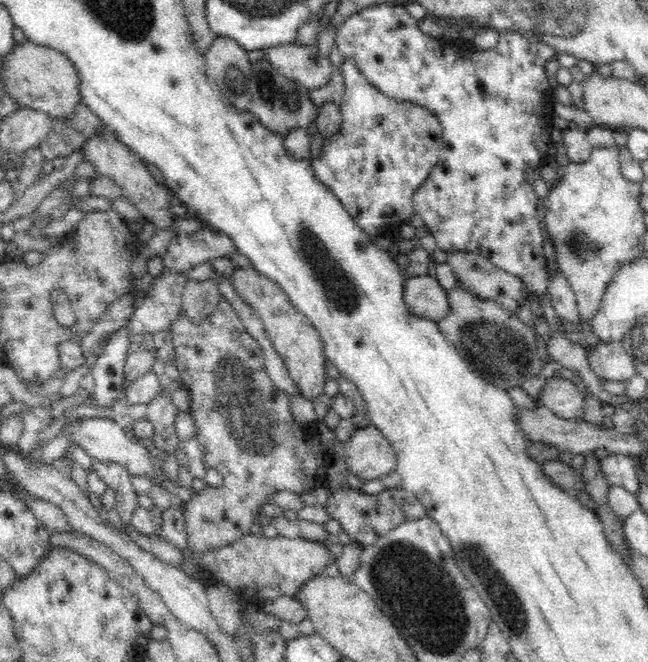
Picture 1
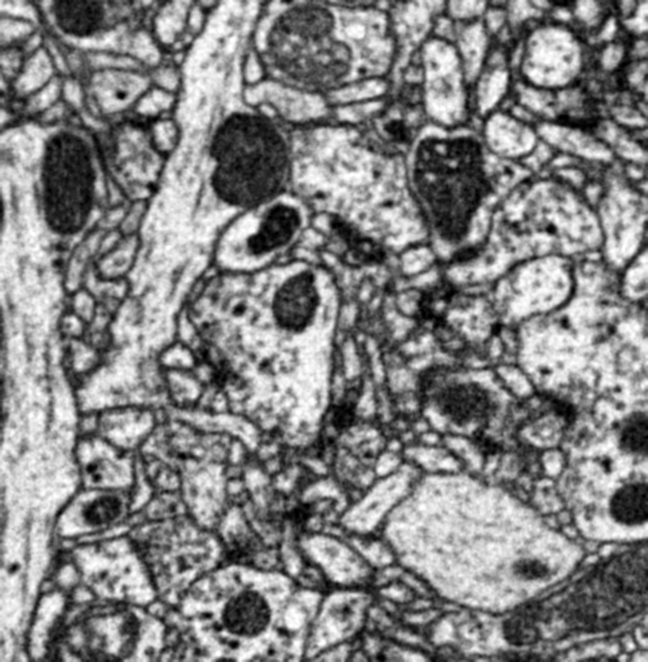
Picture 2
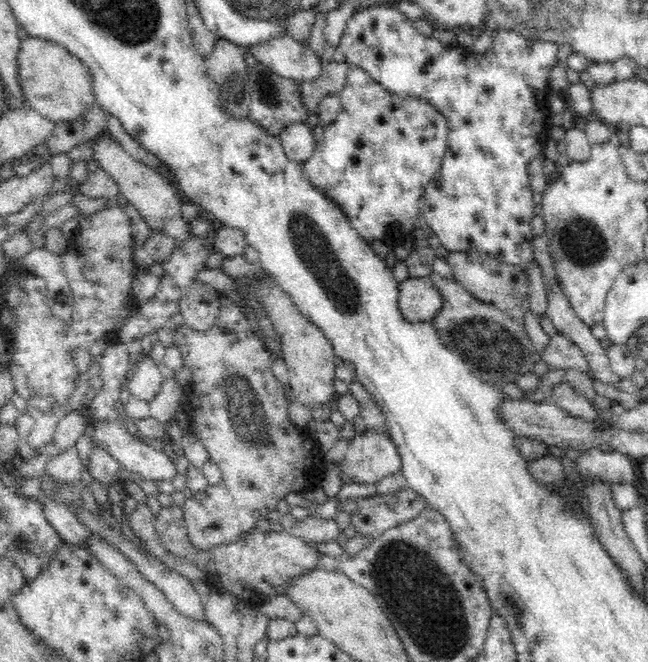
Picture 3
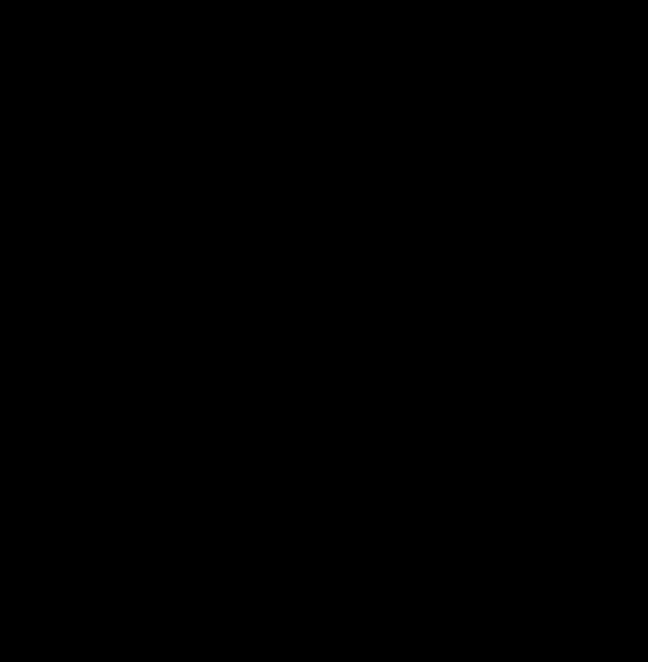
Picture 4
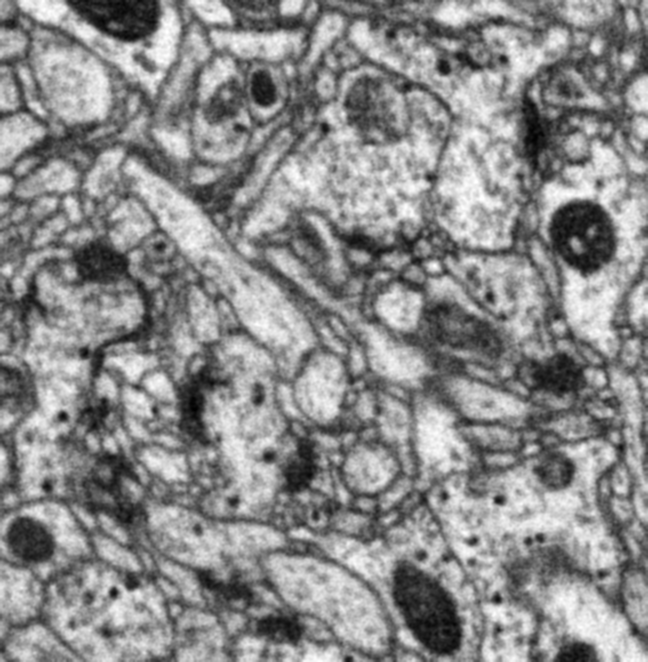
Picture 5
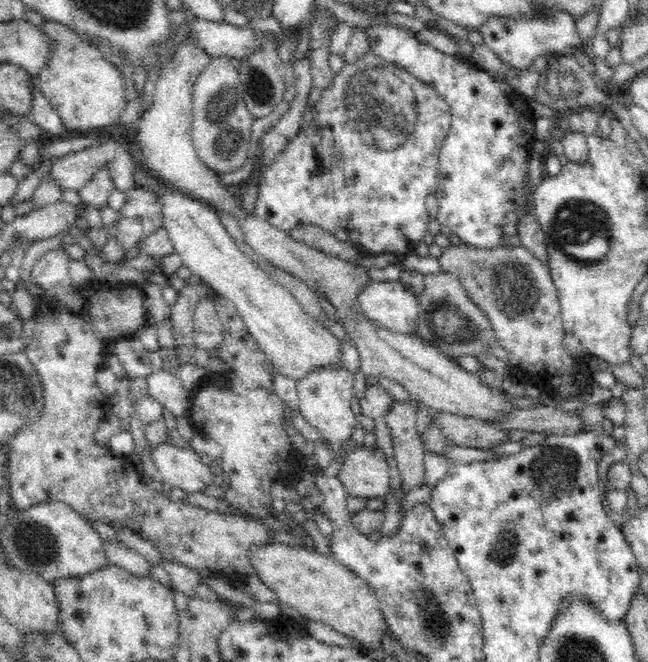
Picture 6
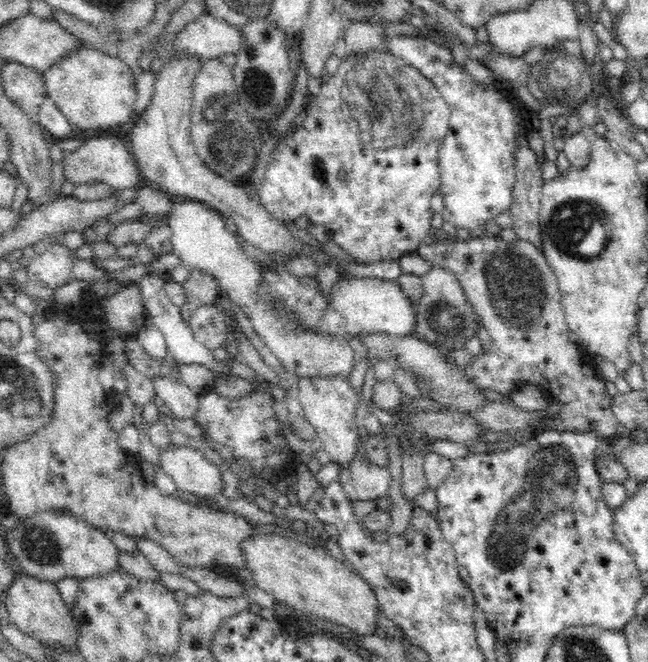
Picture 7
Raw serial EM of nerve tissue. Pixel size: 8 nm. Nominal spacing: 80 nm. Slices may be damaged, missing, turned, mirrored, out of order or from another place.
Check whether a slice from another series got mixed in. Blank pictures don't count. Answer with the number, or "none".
2

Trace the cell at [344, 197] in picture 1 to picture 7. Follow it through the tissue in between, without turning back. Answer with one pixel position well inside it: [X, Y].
[365, 163]

